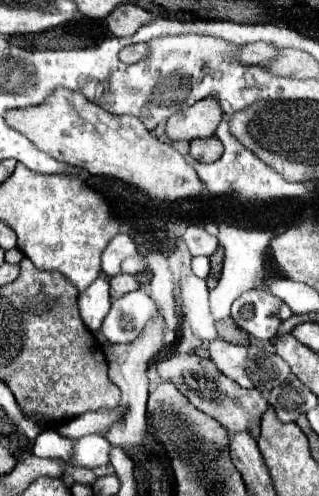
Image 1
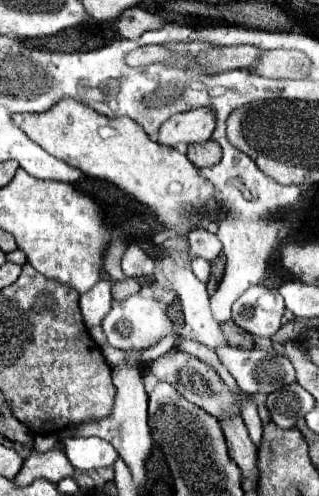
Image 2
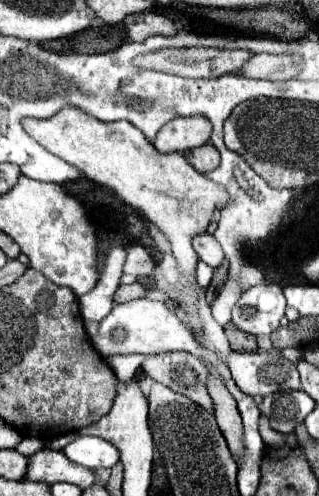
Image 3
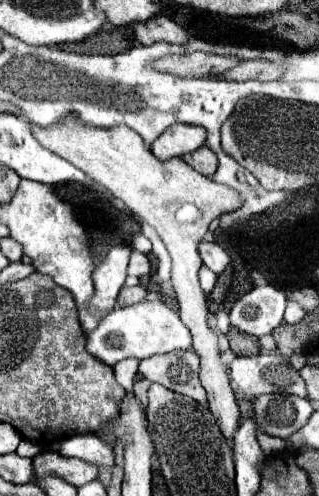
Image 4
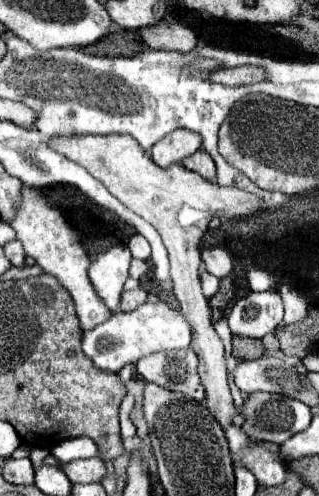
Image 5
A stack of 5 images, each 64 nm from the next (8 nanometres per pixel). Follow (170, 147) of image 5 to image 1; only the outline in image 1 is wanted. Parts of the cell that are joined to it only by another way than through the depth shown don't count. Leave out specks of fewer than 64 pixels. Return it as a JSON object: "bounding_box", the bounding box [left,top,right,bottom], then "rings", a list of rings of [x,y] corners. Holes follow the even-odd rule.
{"bounding_box":[166,96,220,140],"rings":[[[208,96],[192,108],[180,110],[168,118],[166,136],[170,140],[194,140],[194,138],[210,138],[220,124],[220,104],[216,96]]]}

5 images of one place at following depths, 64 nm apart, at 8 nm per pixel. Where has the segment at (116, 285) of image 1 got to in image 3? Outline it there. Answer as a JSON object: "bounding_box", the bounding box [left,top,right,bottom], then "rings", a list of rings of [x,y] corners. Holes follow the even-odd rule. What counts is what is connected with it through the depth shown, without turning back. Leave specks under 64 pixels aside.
{"bounding_box":[114,282,144,302],"rings":[[[134,282],[134,284],[122,284],[118,290],[116,290],[116,296],[114,296],[114,302],[128,302],[128,300],[136,300],[136,298],[142,298],[144,296],[144,288],[140,282]]]}

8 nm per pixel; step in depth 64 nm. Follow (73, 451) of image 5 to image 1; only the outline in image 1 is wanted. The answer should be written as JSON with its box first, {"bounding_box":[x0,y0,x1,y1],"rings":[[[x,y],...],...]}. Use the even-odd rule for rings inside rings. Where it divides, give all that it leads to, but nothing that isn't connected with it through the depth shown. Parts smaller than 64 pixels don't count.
{"bounding_box":[72,436,110,468],"rings":[[[82,436],[80,440],[76,440],[72,464],[82,468],[96,468],[108,464],[108,452],[110,442],[104,436]]]}

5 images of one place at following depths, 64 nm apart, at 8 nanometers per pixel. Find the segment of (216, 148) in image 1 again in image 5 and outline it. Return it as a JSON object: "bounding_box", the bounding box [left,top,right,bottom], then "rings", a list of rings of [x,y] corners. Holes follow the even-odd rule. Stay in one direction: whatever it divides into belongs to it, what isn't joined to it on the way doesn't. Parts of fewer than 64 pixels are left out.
{"bounding_box":[182,150,216,180],"rings":[[[198,150],[198,152],[194,152],[192,156],[188,156],[188,158],[184,158],[184,162],[182,162],[188,170],[194,170],[194,172],[198,172],[202,178],[206,178],[206,180],[214,180],[216,178],[216,166],[214,166],[214,160],[208,156],[208,152],[204,152],[204,150]]]}

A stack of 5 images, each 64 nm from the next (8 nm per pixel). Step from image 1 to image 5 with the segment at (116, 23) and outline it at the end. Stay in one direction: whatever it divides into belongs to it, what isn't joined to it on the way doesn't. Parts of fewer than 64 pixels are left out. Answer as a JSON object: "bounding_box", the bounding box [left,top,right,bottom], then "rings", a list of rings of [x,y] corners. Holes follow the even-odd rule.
{"bounding_box":[140,18,196,52],"rings":[[[164,18],[152,28],[140,28],[140,34],[146,46],[158,50],[190,52],[196,46],[196,34],[172,18]]]}

